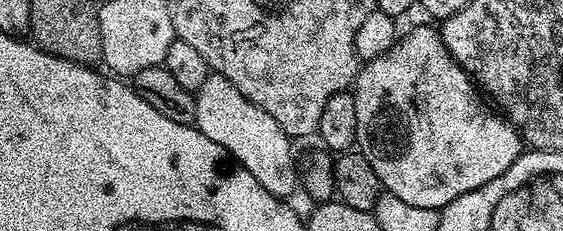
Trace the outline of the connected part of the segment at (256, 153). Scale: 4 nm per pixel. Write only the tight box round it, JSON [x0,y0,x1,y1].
[194,72,300,199]

